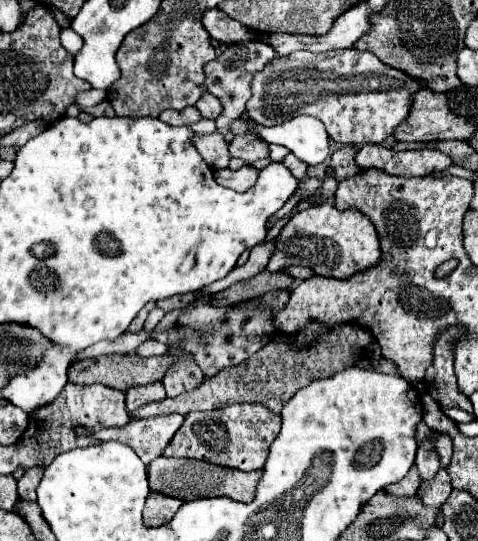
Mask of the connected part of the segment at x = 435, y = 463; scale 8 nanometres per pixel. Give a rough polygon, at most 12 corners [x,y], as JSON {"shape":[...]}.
{"shape":[[433,437],[419,443],[415,465],[422,481],[439,471]]}

